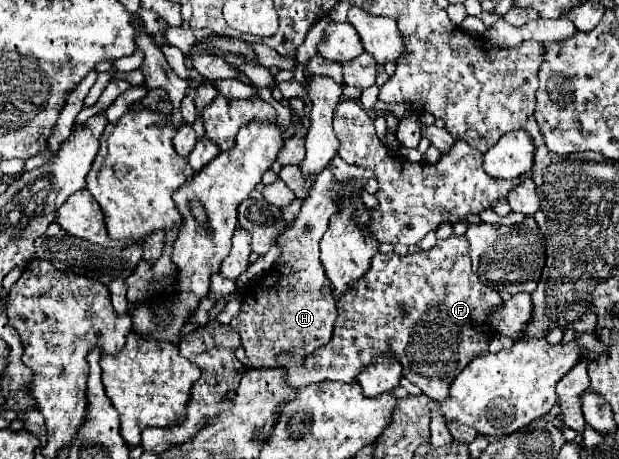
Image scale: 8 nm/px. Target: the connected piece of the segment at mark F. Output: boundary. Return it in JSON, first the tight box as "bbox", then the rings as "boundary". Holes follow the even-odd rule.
{"bbox":[289,236,503,400],"boundary":[[[449,236],[445,240],[439,240],[431,250],[399,256],[395,252],[381,254],[377,252],[371,260],[371,268],[349,290],[349,294],[341,296],[341,302],[337,302],[337,320],[333,338],[323,348],[317,348],[313,354],[305,358],[301,366],[293,364],[289,366],[289,384],[303,388],[309,384],[317,384],[323,380],[337,380],[337,382],[355,382],[357,374],[363,366],[369,366],[373,358],[379,356],[391,356],[403,366],[403,376],[417,384],[423,394],[427,394],[431,400],[441,400],[445,394],[449,394],[449,382],[457,376],[457,370],[463,370],[475,356],[481,356],[487,352],[491,328],[487,326],[487,314],[501,306],[503,300],[499,294],[483,284],[479,276],[471,270],[469,260],[469,244],[465,242],[465,236]],[[419,308],[431,308],[437,318],[421,318],[425,310]]]}

